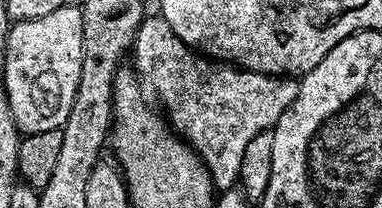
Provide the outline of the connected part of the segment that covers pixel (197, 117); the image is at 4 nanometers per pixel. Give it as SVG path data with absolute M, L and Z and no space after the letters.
M160 16L143 17L134 37L133 58L135 62L133 65L141 81L149 89L151 86L155 96L162 101L161 109L171 127L198 153L215 187L222 192L231 189L238 182L240 164L244 160L244 148L248 148L252 136L265 130L273 130L280 116L284 116L284 112L298 95L297 77L259 74L256 70L243 70L221 60L211 60L188 44L184 44L184 40L180 40L180 36L172 32L172 24L168 24L168 20Z

